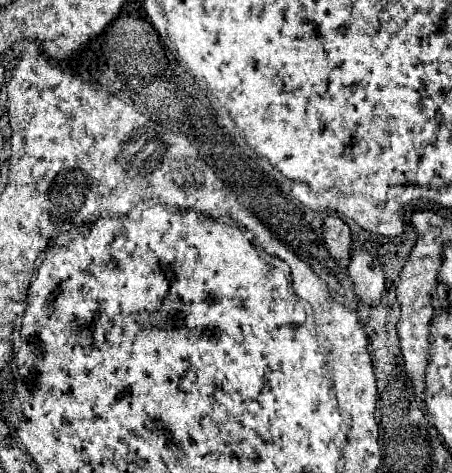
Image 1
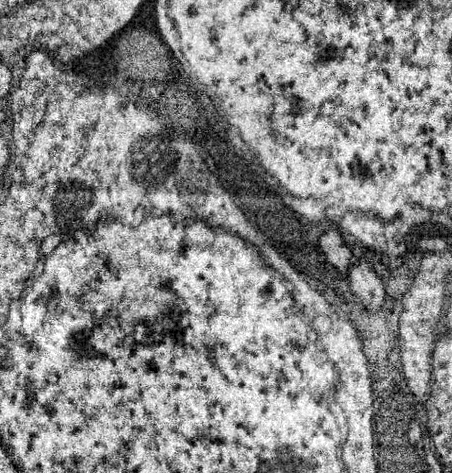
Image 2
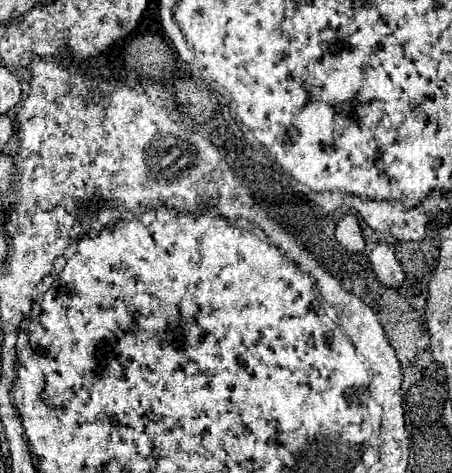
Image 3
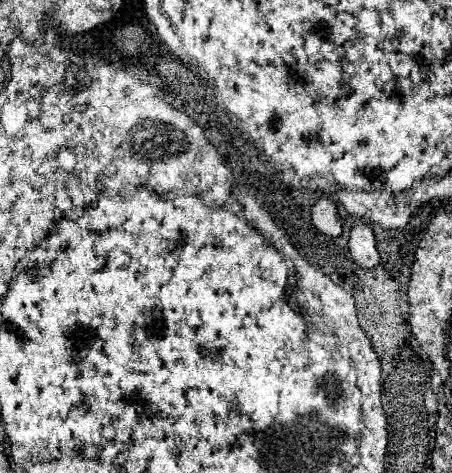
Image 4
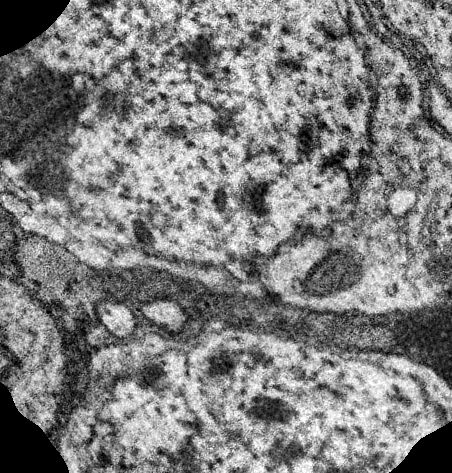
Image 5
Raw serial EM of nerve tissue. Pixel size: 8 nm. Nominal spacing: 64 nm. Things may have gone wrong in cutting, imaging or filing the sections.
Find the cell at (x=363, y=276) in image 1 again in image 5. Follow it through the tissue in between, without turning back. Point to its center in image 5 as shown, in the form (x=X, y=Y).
(x=116, y=317)

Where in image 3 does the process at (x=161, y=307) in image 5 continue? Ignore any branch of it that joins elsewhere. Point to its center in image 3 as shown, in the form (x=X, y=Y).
(x=349, y=234)

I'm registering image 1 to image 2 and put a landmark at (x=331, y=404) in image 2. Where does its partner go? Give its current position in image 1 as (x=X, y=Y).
(x=335, y=385)

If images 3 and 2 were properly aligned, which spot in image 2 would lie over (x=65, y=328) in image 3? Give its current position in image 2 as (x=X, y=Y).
(x=42, y=319)

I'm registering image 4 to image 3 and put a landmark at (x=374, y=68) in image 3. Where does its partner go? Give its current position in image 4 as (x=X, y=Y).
(x=357, y=57)

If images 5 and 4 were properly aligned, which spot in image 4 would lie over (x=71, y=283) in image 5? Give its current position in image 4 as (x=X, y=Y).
(x=377, y=295)

